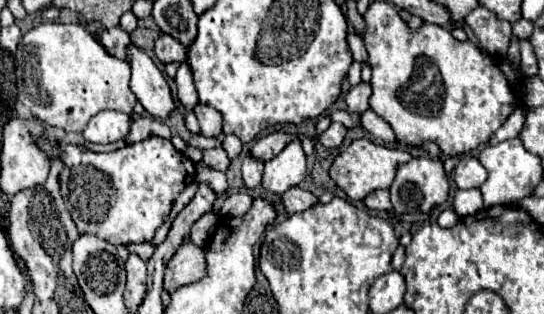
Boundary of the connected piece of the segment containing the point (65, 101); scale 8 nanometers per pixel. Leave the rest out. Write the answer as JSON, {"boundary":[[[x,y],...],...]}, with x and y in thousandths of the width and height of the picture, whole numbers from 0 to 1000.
{"boundary":[[[103,67],[74,73],[70,86],[55,92],[29,156],[29,271],[33,271],[33,315],[44,341],[59,354],[63,373],[85,385],[88,398],[114,404],[121,417],[151,417],[162,385],[191,354],[213,347],[228,360],[243,360],[250,334],[250,309],[239,290],[239,201],[202,175],[191,143],[151,80],[118,80]]]}

